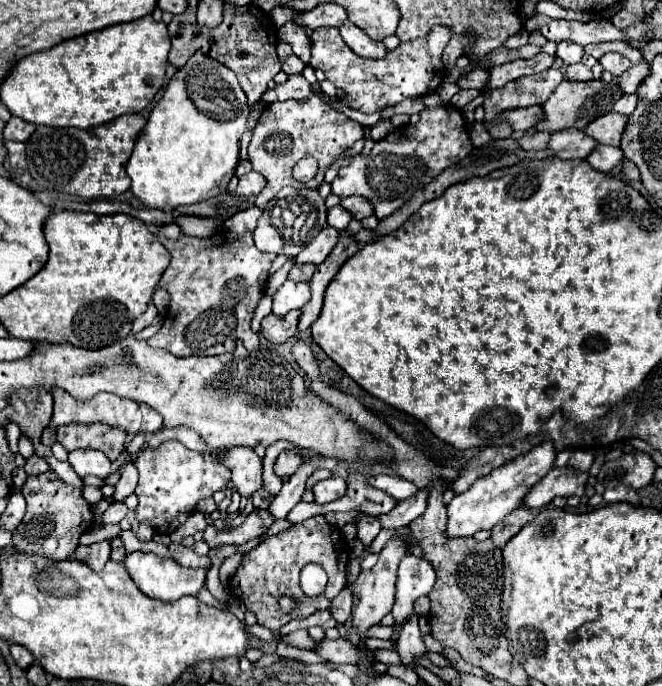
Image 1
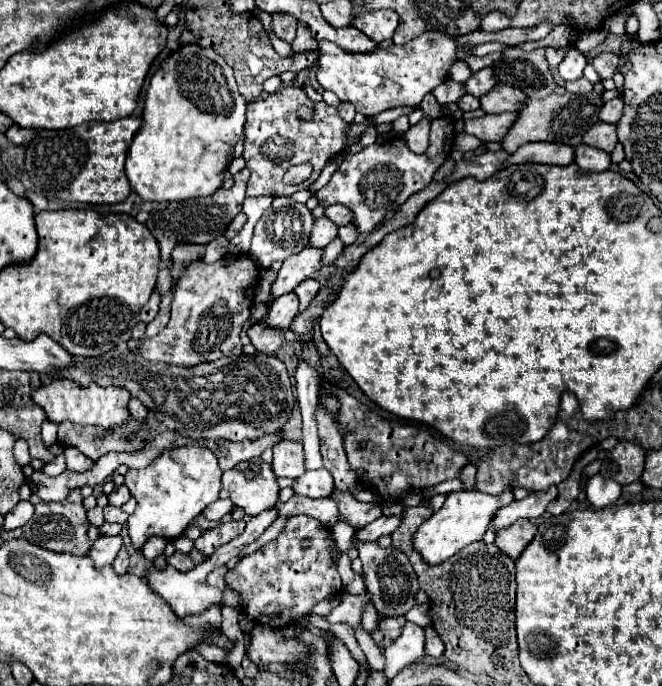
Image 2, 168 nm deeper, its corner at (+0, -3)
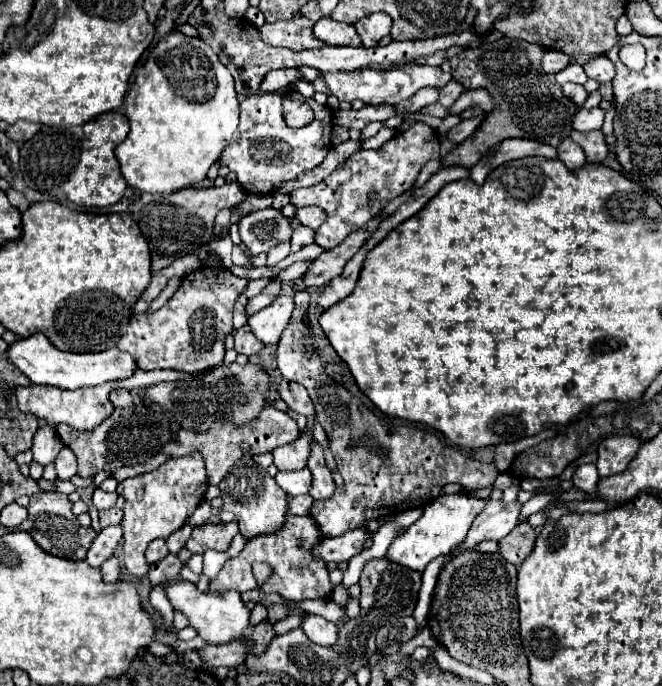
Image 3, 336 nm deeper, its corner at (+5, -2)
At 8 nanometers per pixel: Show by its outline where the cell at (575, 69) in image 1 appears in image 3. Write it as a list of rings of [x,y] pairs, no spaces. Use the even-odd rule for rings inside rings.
[[[562,84],[562,92],[564,92],[564,96],[568,96],[574,104],[584,104],[586,102],[586,98],[588,98],[588,92],[586,92],[586,88],[582,86],[582,84]]]

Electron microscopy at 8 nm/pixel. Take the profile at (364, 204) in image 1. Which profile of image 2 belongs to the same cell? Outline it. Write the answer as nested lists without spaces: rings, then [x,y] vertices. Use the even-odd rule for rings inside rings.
[[[333,205],[333,207],[325,209],[325,217],[329,221],[333,221],[337,227],[341,227],[341,225],[349,225],[349,221],[353,219],[353,213],[349,209],[345,209],[343,205]]]

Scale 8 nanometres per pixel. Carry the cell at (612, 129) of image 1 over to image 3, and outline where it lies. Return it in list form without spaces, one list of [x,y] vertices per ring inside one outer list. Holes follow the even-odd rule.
[[[574,130],[572,140],[582,146],[588,162],[600,164],[608,156],[608,144],[606,144],[606,136],[604,136],[602,130],[592,130],[592,132]]]

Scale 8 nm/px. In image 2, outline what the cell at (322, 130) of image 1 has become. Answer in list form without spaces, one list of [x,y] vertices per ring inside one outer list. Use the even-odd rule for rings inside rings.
[[[281,87],[279,91],[257,99],[247,105],[247,121],[245,121],[245,149],[243,159],[245,167],[251,171],[251,177],[247,181],[247,195],[249,197],[277,197],[277,195],[291,195],[295,191],[307,189],[321,173],[325,163],[339,155],[347,145],[355,143],[349,137],[345,137],[347,123],[339,117],[339,111],[335,107],[329,107],[325,101],[315,103],[307,97],[307,93],[301,87]],[[299,105],[309,105],[315,111],[315,117],[311,121],[299,121],[295,111]],[[311,163],[313,173],[307,181],[295,187],[287,187],[281,179],[285,171],[293,165]]]

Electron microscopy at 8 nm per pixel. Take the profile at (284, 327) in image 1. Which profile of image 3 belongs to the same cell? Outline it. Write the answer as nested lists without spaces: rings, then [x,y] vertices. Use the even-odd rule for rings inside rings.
[[[244,324],[240,330],[234,332],[234,348],[236,348],[236,352],[252,356],[252,354],[258,354],[264,348],[264,344],[252,334],[250,326]]]

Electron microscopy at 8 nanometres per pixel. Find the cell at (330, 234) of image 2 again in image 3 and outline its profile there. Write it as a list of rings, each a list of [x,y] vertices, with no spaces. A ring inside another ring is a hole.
[[[298,226],[292,236],[292,252],[298,252],[300,248],[304,248],[308,244],[314,244],[314,230]]]

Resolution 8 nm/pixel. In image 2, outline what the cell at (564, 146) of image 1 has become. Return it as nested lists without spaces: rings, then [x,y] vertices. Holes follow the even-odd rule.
[[[529,143],[521,145],[515,153],[507,157],[503,167],[513,163],[547,163],[547,165],[569,165],[573,163],[575,151],[569,145],[559,143]]]

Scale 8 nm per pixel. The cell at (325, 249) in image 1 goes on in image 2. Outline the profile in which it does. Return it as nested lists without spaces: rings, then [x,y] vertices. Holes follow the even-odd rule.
[[[305,247],[301,249],[301,253],[287,257],[283,261],[283,267],[277,273],[277,279],[271,285],[271,297],[277,299],[283,293],[293,291],[301,281],[315,277],[317,271],[321,269],[321,255],[323,255],[323,249]]]

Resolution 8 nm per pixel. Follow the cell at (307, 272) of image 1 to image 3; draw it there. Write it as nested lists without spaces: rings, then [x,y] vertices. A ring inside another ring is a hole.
[[[298,290],[294,300],[296,308],[292,312],[290,324],[278,342],[278,370],[284,378],[294,380],[308,390],[316,406],[316,420],[330,436],[330,450],[346,486],[344,490],[336,490],[328,500],[316,500],[310,510],[310,516],[316,520],[324,536],[342,536],[352,528],[364,526],[366,520],[378,520],[382,516],[400,514],[410,508],[422,508],[440,494],[444,484],[462,482],[464,476],[466,488],[488,488],[494,484],[498,476],[494,464],[468,458],[454,446],[438,440],[438,436],[432,432],[420,430],[416,426],[402,424],[394,428],[368,410],[344,386],[336,384],[330,376],[322,376],[316,342],[312,332],[302,324],[302,316],[310,306],[310,292]],[[350,442],[354,444],[354,450],[348,450]]]

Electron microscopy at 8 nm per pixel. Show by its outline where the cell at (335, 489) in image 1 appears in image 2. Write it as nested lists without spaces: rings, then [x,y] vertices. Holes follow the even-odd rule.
[[[317,469],[317,471],[305,471],[299,479],[295,479],[293,491],[297,495],[305,495],[311,499],[321,499],[329,497],[333,493],[333,477],[327,469]]]

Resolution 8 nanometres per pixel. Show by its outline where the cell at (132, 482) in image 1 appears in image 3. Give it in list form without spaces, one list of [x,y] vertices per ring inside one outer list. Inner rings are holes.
[[[96,488],[94,490],[94,496],[92,496],[92,504],[98,510],[106,510],[106,508],[112,508],[116,504],[116,498],[118,498],[116,492],[104,492],[104,490]]]

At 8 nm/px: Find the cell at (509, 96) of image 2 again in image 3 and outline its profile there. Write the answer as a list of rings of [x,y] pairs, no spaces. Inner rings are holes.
[[[478,88],[478,90],[466,90],[466,92],[462,92],[462,96],[452,104],[450,114],[460,114],[462,110],[466,110],[466,108],[470,108],[470,106],[480,106],[480,108],[488,114],[488,112],[494,110],[494,100],[492,100],[492,96],[490,96],[486,90],[482,90],[482,88]]]

